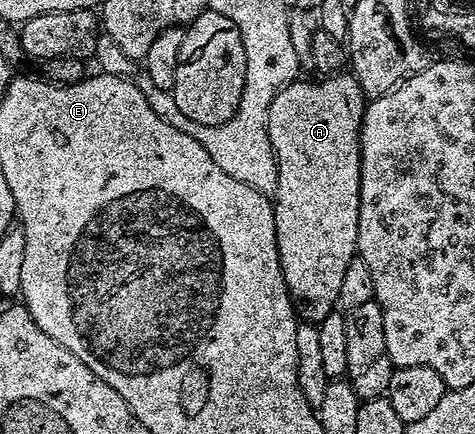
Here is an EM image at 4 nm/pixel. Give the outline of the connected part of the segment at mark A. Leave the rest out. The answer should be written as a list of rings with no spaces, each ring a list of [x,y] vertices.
[[[347,71],[315,79],[319,81],[303,80],[296,79],[284,87],[269,107],[269,139],[279,168],[273,208],[277,251],[287,290],[302,320],[318,323],[325,319],[325,315],[336,312],[341,278],[357,253],[361,179],[359,132],[363,126],[365,98],[357,79]]]

